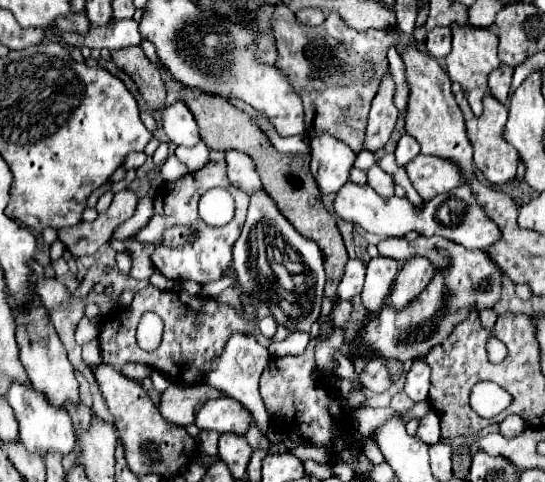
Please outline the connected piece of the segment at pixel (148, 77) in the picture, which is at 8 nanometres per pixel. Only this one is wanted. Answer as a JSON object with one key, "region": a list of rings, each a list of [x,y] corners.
{"region":[[[126,47],[118,51],[110,51],[110,57],[118,69],[128,73],[136,83],[138,91],[142,93],[144,101],[150,109],[160,109],[160,97],[166,97],[166,87],[162,81],[162,73],[156,63],[152,63],[142,47]]]}

